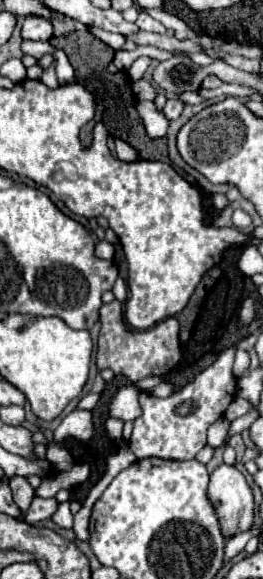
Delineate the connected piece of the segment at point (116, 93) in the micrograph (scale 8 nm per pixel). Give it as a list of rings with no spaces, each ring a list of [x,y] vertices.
[[[79,30],[79,32],[73,32],[73,34],[67,34],[67,36],[55,36],[53,40],[53,46],[61,48],[67,56],[69,56],[69,62],[71,66],[75,68],[75,80],[85,86],[97,102],[101,102],[103,106],[103,126],[107,128],[107,132],[115,138],[121,138],[123,142],[127,142],[129,146],[133,146],[139,154],[141,160],[159,160],[159,162],[169,162],[169,156],[167,156],[167,140],[151,140],[147,134],[145,134],[145,126],[135,110],[135,94],[131,90],[131,80],[127,74],[111,74],[107,70],[109,62],[111,62],[111,56],[115,54],[113,48],[105,46],[103,42],[99,42],[97,38],[93,38],[87,30]]]

